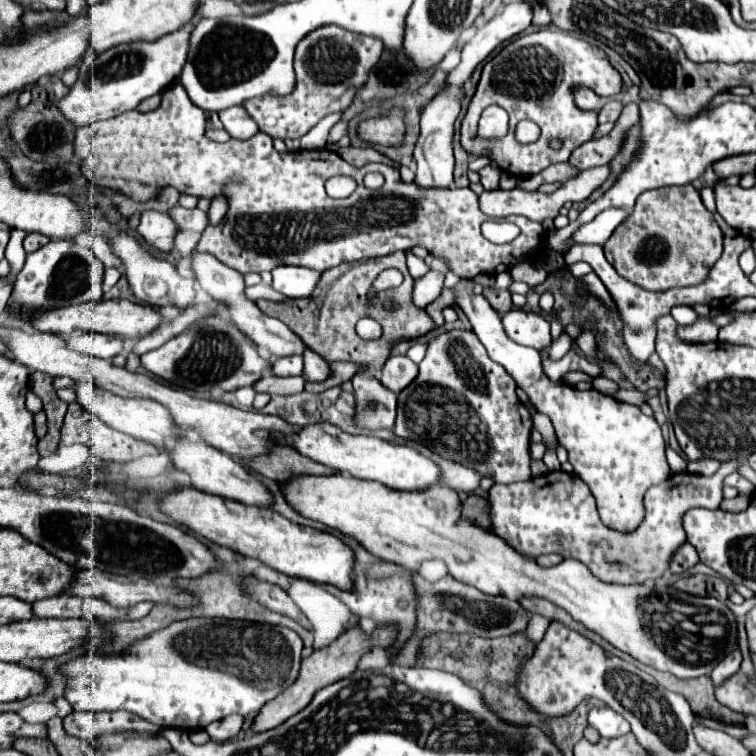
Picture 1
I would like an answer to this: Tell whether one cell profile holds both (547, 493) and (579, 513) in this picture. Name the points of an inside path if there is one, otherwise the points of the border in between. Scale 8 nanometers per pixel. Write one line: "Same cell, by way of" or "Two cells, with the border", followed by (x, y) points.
Same cell, by way of (565, 523), (582, 520)

